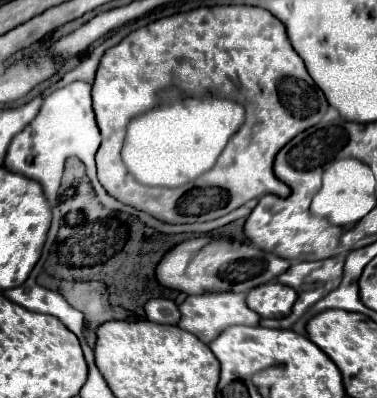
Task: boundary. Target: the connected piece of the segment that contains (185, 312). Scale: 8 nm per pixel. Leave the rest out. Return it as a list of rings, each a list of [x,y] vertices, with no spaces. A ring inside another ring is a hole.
[[[213,292],[213,294],[201,294],[201,296],[187,296],[183,304],[179,304],[181,310],[181,322],[177,324],[179,328],[195,334],[201,342],[211,344],[217,334],[221,334],[225,328],[235,326],[235,324],[247,324],[247,326],[257,326],[261,316],[257,316],[245,302],[247,294],[241,292]]]

